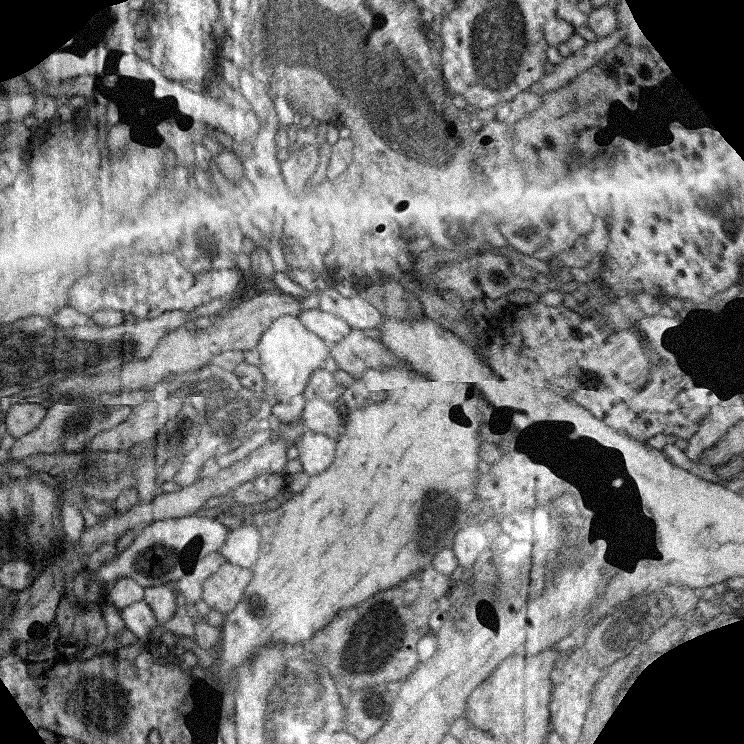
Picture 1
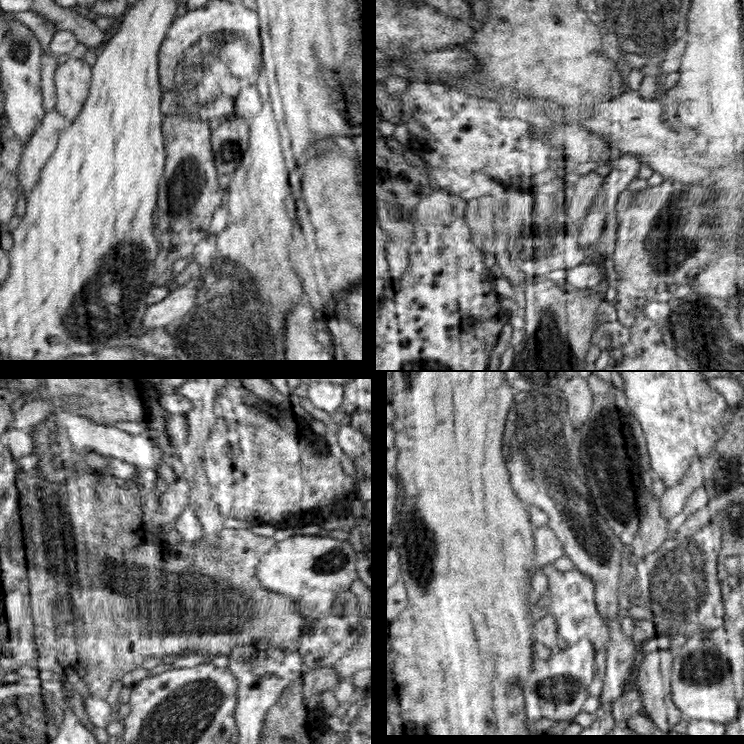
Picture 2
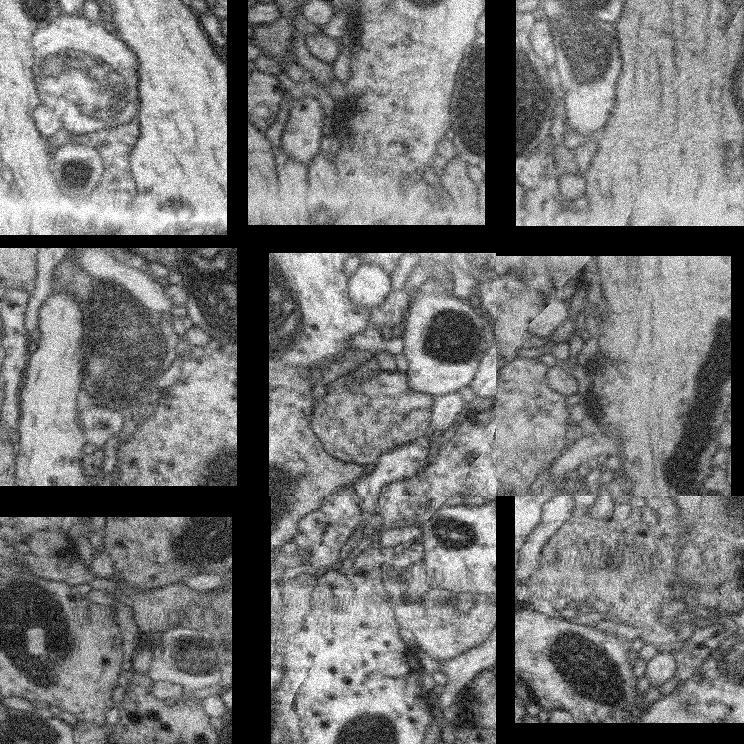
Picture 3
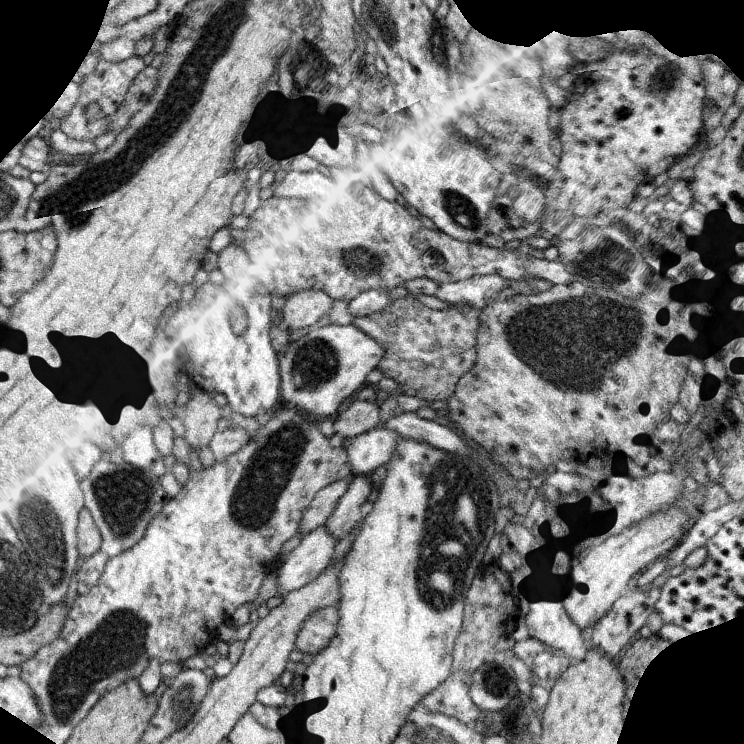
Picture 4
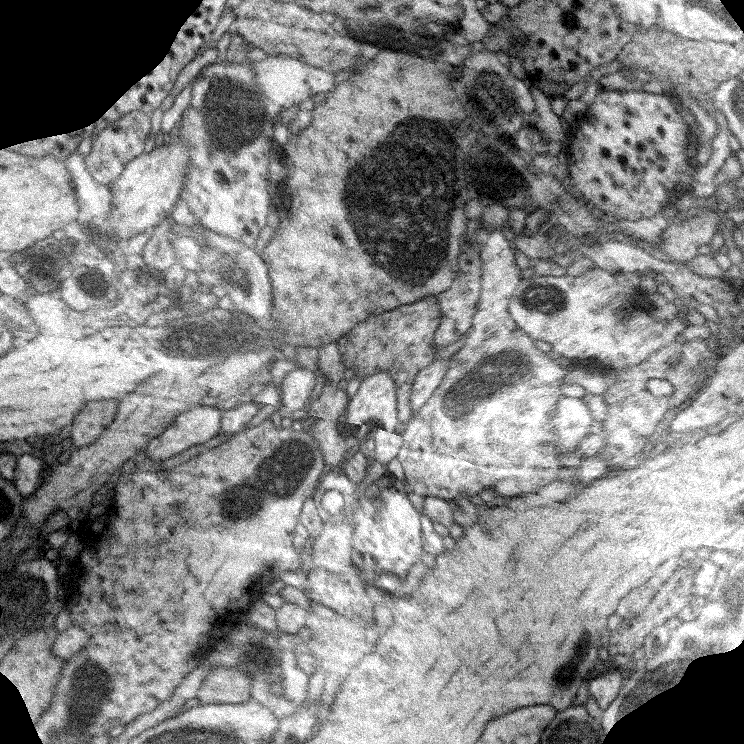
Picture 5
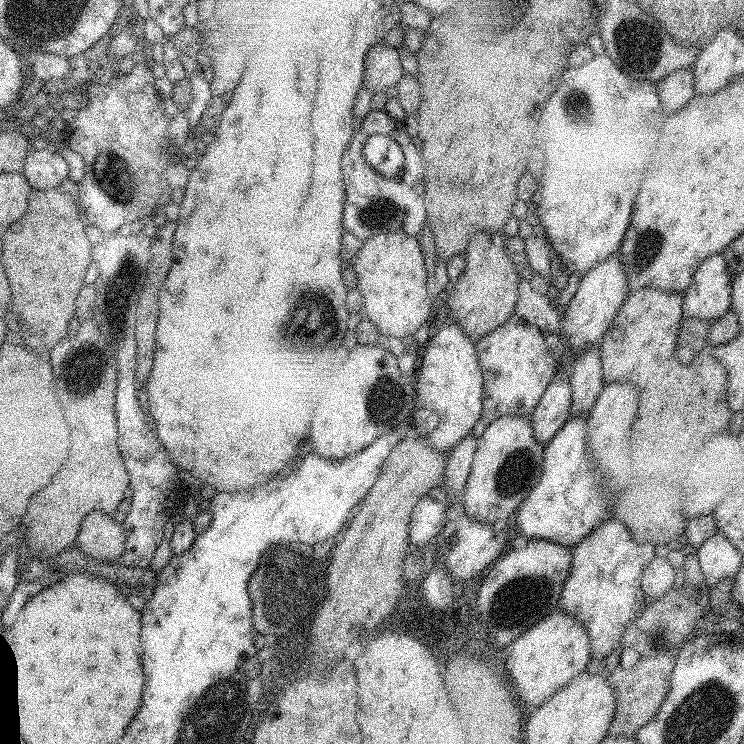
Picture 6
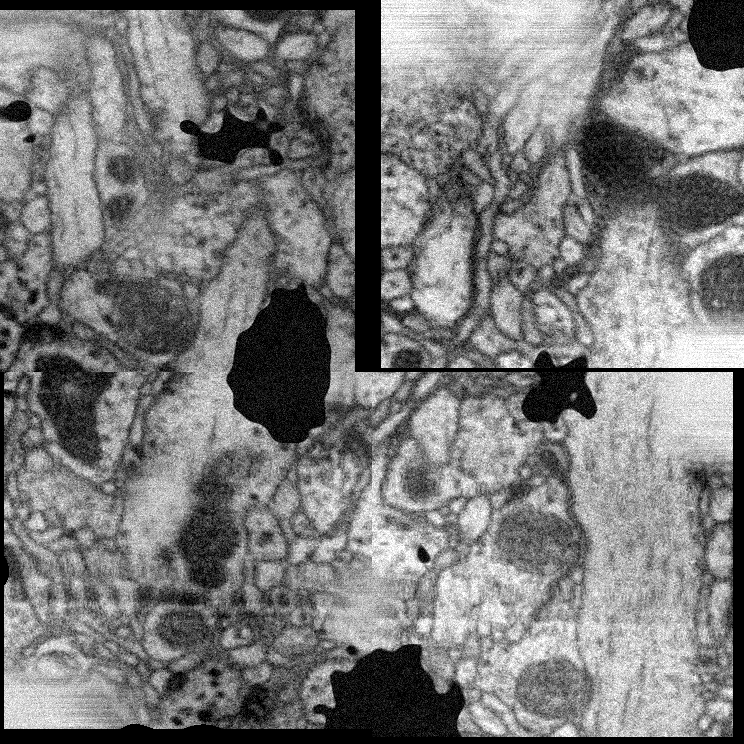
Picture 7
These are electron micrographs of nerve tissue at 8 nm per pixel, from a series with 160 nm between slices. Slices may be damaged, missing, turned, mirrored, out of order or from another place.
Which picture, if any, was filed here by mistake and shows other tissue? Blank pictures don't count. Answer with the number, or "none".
6

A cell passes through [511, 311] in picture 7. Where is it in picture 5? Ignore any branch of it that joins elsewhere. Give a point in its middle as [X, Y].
[334, 546]

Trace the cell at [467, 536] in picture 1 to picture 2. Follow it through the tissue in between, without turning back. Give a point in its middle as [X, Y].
[170, 311]

